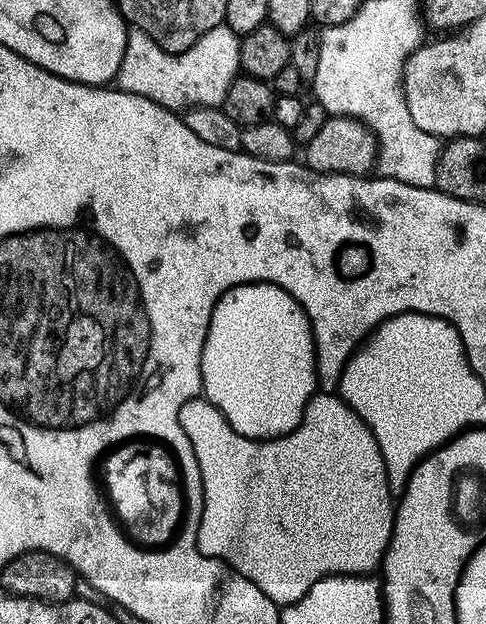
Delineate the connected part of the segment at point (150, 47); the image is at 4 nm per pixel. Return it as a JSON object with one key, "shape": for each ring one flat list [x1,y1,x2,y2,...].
{"shape":[[223,25,210,28,210,32,206,32,206,36,202,36,202,40,195,42,189,50,171,54,158,48,158,44,154,44,146,32,129,29,126,52,114,79,115,85,127,94,146,96,158,105,169,108,223,107,230,84,241,73,240,39,241,35]]}

